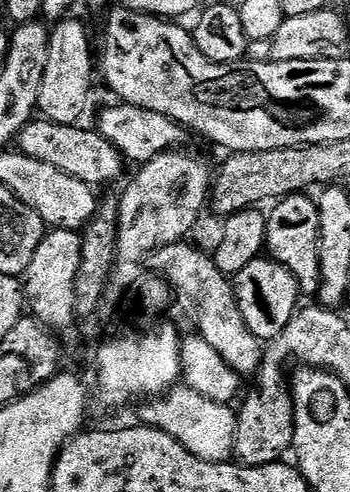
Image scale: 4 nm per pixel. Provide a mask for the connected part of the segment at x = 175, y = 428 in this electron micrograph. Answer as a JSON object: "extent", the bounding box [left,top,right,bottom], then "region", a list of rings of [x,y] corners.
{"extent":[140,387,237,462],"region":[[[174,387],[168,393],[144,402],[140,420],[144,424],[162,429],[171,439],[175,439],[191,455],[204,461],[228,462],[233,457],[235,443],[235,427],[237,415],[233,405],[215,403],[211,399],[203,399],[199,391],[191,391],[184,387]]]}

